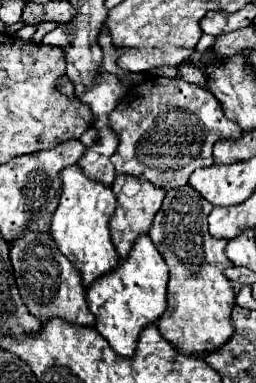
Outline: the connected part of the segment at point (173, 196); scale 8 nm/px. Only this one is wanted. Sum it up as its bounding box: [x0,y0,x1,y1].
[150,184,234,356]

